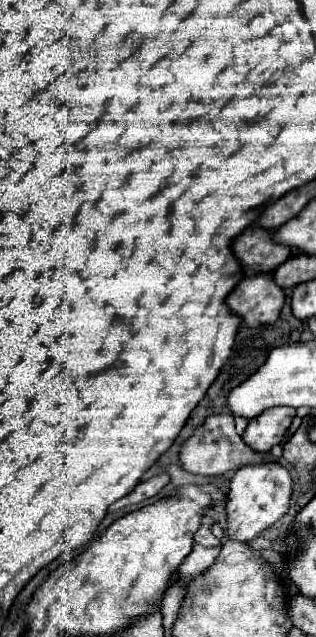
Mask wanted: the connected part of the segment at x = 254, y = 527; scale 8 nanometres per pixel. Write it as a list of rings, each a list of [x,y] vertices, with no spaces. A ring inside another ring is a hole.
[[[273,462],[263,466],[243,466],[243,470],[237,470],[229,484],[229,494],[225,502],[227,512],[227,532],[225,540],[237,540],[237,542],[253,542],[265,528],[275,524],[279,518],[283,518],[289,510],[293,480],[285,466]]]

